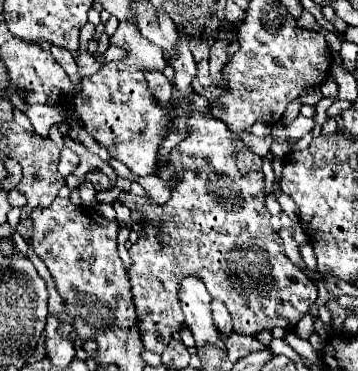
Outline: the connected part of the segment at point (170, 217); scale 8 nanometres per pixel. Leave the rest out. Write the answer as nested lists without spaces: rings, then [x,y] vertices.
[[[193,111],[187,117],[183,141],[171,149],[167,165],[155,169],[155,175],[159,179],[167,183],[175,181],[171,199],[167,203],[159,205],[147,195],[139,197],[119,187],[97,191],[97,203],[113,205],[113,201],[121,201],[133,213],[141,215],[139,225],[143,229],[143,235],[139,235],[137,243],[129,247],[133,265],[127,269],[127,273],[133,285],[133,301],[137,307],[145,349],[161,355],[165,345],[173,337],[173,329],[185,325],[185,315],[179,301],[179,285],[181,279],[185,279],[187,275],[199,277],[211,297],[227,305],[233,319],[233,331],[245,335],[253,335],[273,327],[293,329],[317,299],[315,283],[309,281],[305,273],[287,259],[283,251],[283,241],[271,227],[271,213],[265,207],[265,177],[261,171],[261,163],[261,157],[251,153],[221,119],[205,117],[203,113]]]

